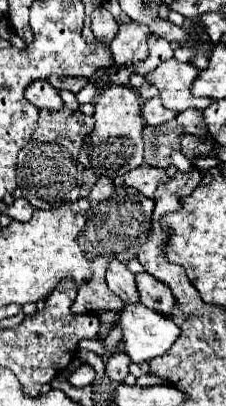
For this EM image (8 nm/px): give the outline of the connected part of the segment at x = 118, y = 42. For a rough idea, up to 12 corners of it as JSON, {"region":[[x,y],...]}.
{"region":[[120,23],[110,45],[114,65],[148,57],[148,33],[142,23]]}

